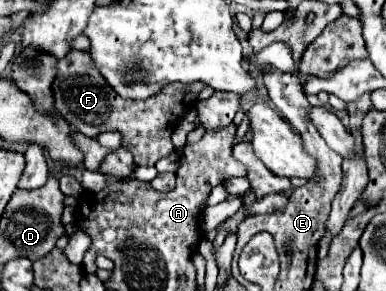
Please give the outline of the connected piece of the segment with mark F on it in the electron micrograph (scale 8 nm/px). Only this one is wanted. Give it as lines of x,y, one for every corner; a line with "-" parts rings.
71,49
63,59
59,59
57,75
51,89
55,95
55,109
71,123
73,129
87,137
97,137
103,131
117,129
123,133
123,145
127,145
135,155
135,163
155,165
161,157
173,153
171,129
185,113
193,109
203,85
169,83
159,95
147,101
123,101
119,99
119,95
115,95
115,91
111,91
111,87
107,87
107,83
103,83
103,77
99,75
99,71
95,71
95,65
91,65
91,57
87,55
87,51

